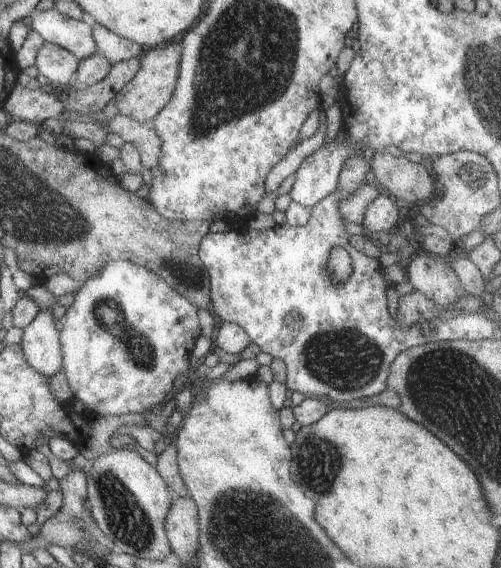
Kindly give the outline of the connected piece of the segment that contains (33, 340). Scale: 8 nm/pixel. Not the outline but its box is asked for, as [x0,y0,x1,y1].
[19,309,63,377]

